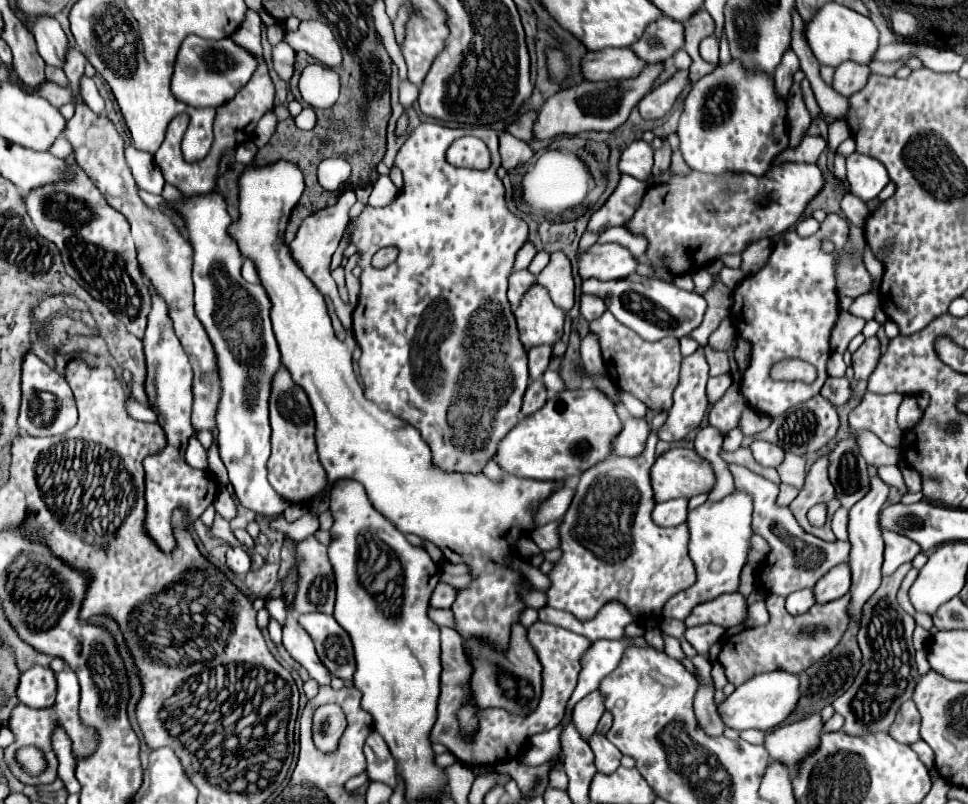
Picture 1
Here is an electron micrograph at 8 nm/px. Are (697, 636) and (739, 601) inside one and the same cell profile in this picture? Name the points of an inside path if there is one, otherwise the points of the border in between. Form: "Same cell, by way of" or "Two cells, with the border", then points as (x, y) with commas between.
Two cells, with the border (687, 628), (697, 627), (698, 625), (714, 624), (719, 625), (720, 627), (724, 627), (725, 630)

